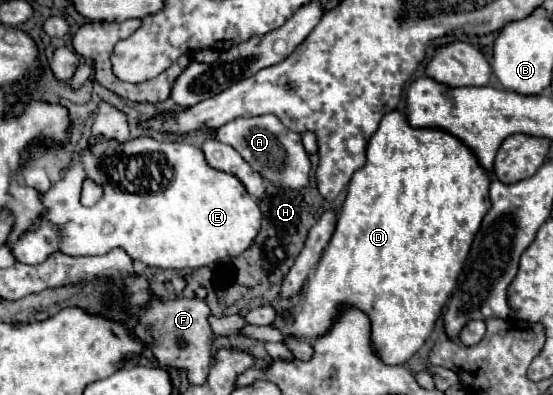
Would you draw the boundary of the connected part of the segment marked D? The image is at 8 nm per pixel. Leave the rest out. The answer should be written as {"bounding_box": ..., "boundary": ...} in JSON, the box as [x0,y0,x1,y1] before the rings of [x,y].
{"bounding_box":[243,110,491,364],"boundary":[[[393,110],[389,114],[383,116],[381,120],[381,126],[379,130],[371,136],[369,140],[369,146],[367,146],[367,162],[361,170],[357,170],[349,182],[349,188],[347,188],[347,196],[345,196],[345,202],[339,210],[339,216],[337,216],[337,224],[335,224],[335,230],[333,230],[333,236],[327,244],[327,250],[323,252],[315,272],[311,274],[309,278],[309,288],[307,288],[307,294],[305,294],[305,304],[301,308],[301,312],[293,318],[293,322],[289,326],[283,326],[283,328],[271,328],[271,326],[245,326],[243,334],[249,336],[249,338],[257,338],[257,340],[263,340],[263,342],[281,342],[285,336],[307,336],[307,338],[317,338],[321,334],[325,334],[339,308],[349,304],[349,306],[357,306],[361,308],[363,312],[369,314],[371,318],[371,340],[373,340],[373,348],[377,352],[377,356],[387,362],[387,364],[403,364],[407,362],[421,346],[423,342],[429,338],[433,326],[435,326],[435,320],[439,318],[449,294],[453,292],[455,288],[455,282],[457,282],[457,276],[463,268],[463,262],[469,254],[469,248],[471,248],[471,242],[481,226],[481,220],[483,216],[487,214],[487,210],[491,208],[491,200],[489,200],[489,174],[487,170],[479,164],[477,156],[473,154],[473,150],[469,146],[465,146],[463,142],[459,142],[459,138],[455,138],[453,134],[447,134],[445,130],[441,128],[413,128],[409,122],[407,122],[407,116],[405,112],[399,112],[399,110]]]}

